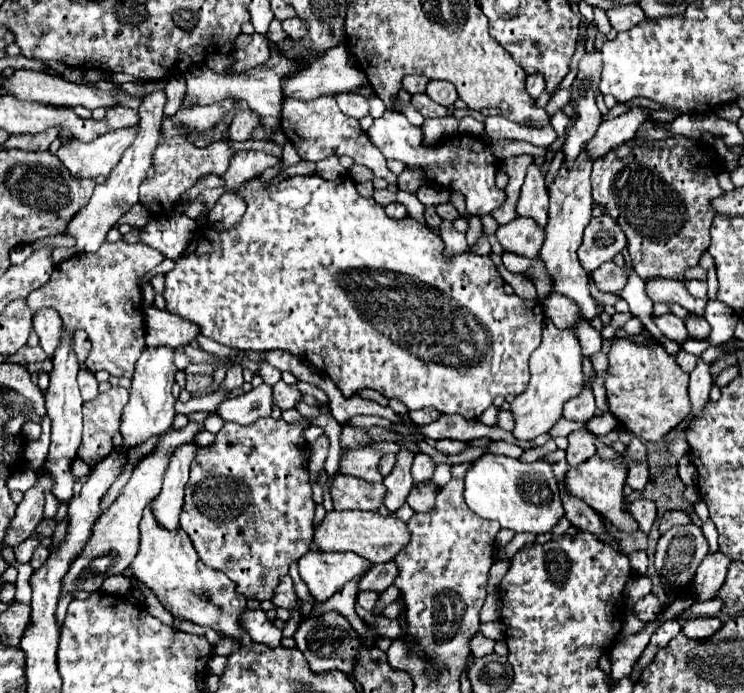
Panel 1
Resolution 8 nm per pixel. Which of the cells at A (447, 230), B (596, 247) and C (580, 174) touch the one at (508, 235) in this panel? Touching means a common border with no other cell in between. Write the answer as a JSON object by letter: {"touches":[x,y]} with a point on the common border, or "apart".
{"A":"apart","B":"apart","C":{"touches":[544,240]}}

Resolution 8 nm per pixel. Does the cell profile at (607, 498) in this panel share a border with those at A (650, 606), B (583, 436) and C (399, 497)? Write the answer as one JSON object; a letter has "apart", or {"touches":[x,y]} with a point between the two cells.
{"A":"apart","B":{"touches":[583,461]},"C":"apart"}

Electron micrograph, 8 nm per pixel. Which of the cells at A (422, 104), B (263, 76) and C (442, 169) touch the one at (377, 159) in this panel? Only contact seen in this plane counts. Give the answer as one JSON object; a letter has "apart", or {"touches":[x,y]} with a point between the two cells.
{"A":"apart","B":{"touches":[281,108]},"C":{"touches":[375,145]}}

